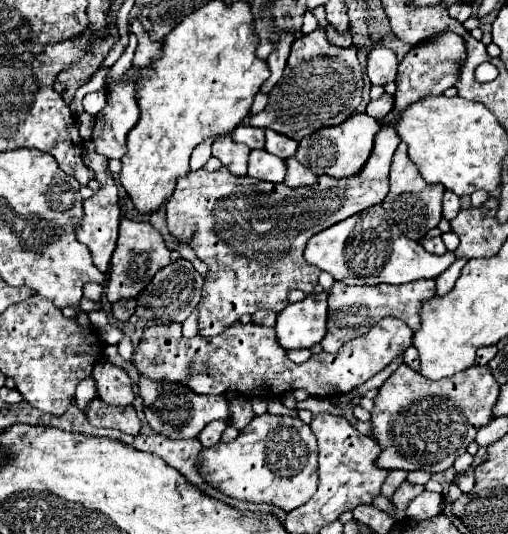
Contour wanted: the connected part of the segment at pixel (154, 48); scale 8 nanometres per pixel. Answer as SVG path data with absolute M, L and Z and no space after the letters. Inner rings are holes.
M139 19L132 22L130 31L138 38L138 46L132 62L133 66L136 68L146 67L162 55L162 43L152 41L149 38L149 34Z

